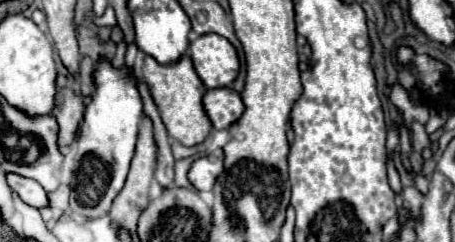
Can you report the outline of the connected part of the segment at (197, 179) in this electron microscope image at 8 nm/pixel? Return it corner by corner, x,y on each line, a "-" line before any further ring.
216,149
214,153
198,159
188,177
190,177
190,183
198,189
198,191
212,191
218,175
222,175
224,171
224,151
222,149

